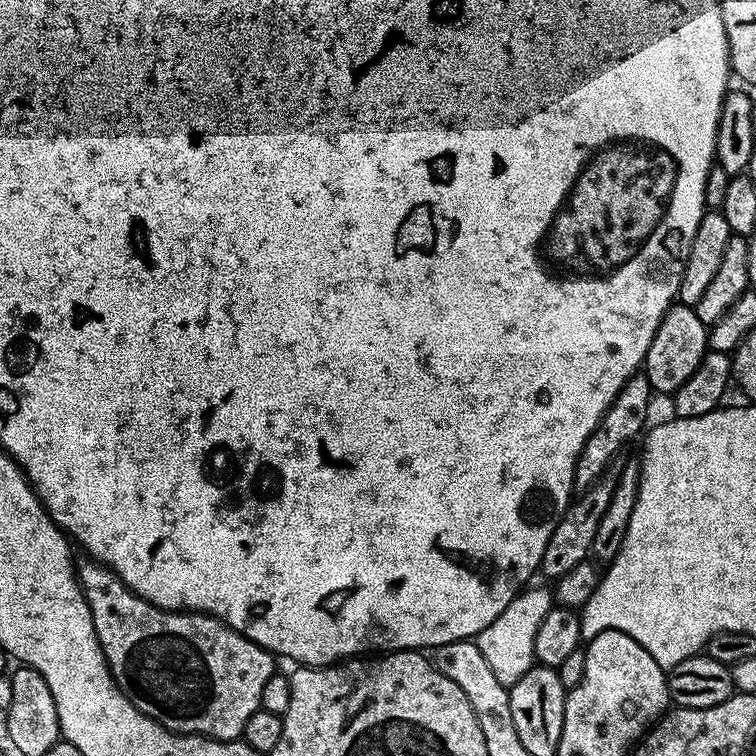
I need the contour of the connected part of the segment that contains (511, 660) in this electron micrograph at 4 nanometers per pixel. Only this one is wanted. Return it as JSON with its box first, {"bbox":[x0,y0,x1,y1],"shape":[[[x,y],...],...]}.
{"bbox":[476,588,554,688],"shape":[[[531,588],[521,591],[512,599],[506,610],[476,637],[476,643],[486,662],[490,663],[493,673],[497,675],[498,682],[502,682],[507,688],[516,684],[534,666],[534,639],[538,626],[554,607],[554,596],[549,589]]]}

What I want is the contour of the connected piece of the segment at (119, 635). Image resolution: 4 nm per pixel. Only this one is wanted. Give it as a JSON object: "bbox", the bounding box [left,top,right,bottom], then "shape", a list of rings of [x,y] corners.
{"bbox":[78,562,277,740],"shape":[[[103,562],[87,563],[84,565],[81,563],[78,568],[80,589],[84,591],[84,597],[90,606],[92,629],[96,631],[96,640],[102,646],[104,656],[108,659],[108,668],[112,671],[112,677],[116,679],[116,687],[126,694],[126,698],[130,698],[130,702],[134,702],[134,706],[138,710],[142,710],[142,714],[146,714],[163,728],[169,728],[171,732],[206,736],[209,740],[241,739],[246,722],[250,722],[250,714],[261,711],[262,690],[265,688],[266,682],[270,682],[270,678],[277,675],[277,657],[273,653],[267,652],[262,646],[255,644],[250,638],[246,638],[241,632],[236,632],[230,625],[224,624],[216,616],[206,616],[203,612],[171,612],[166,608],[159,608],[123,584],[117,572],[107,568]]]}

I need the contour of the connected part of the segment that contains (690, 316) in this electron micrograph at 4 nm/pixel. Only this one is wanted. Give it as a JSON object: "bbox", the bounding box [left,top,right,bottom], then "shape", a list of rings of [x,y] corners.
{"bbox":[642,302,709,393],"shape":[[[679,302],[673,303],[658,326],[654,342],[650,342],[650,350],[642,365],[642,375],[650,382],[653,393],[676,392],[678,386],[682,386],[690,378],[690,374],[698,370],[698,364],[702,362],[704,353],[709,351],[708,329],[709,325],[704,324],[702,318],[698,318],[695,308]]]}

